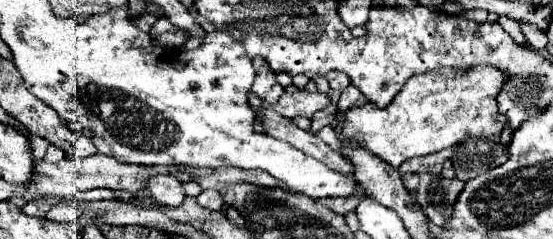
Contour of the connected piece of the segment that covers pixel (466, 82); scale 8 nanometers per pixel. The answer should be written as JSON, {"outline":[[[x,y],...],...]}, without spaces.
{"outline":[[[473,66],[469,70],[439,68],[411,78],[387,108],[367,102],[363,108],[345,112],[341,130],[335,130],[341,142],[341,154],[347,146],[361,146],[399,168],[413,156],[427,156],[447,146],[461,144],[465,138],[495,136],[505,126],[499,116],[495,96],[501,90],[505,74],[493,66]]]}

